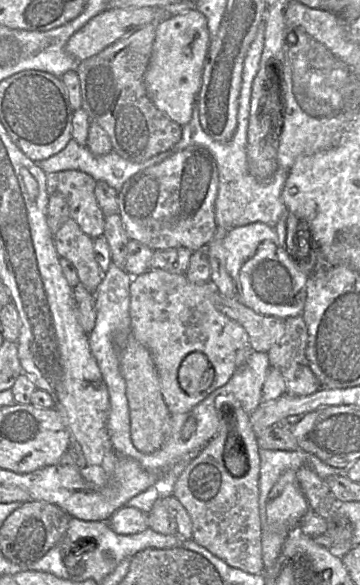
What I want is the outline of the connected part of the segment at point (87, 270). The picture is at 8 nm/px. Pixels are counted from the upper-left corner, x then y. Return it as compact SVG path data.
M71 217L53 235L54 245L60 257L68 259L76 268L80 282L90 293L95 293L105 273L102 273L94 252L94 239L85 234Z

